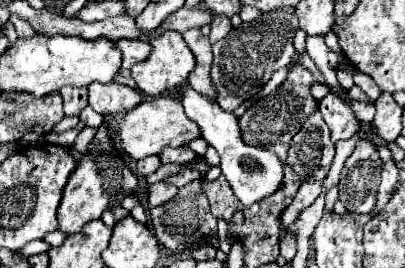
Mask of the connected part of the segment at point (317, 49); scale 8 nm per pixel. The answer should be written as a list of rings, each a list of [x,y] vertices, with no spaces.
[[[312,36],[312,38],[306,38],[306,54],[314,60],[314,64],[320,68],[320,72],[324,74],[324,78],[328,80],[328,84],[336,84],[338,88],[340,88],[340,84],[338,84],[338,80],[336,80],[336,70],[332,70],[330,66],[328,66],[328,46],[324,44],[324,36]]]

